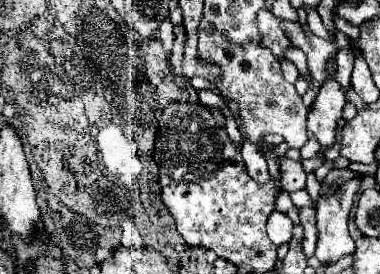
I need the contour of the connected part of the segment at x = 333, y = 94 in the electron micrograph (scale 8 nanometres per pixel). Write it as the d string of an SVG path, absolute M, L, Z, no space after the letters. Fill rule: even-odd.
M330 57L326 61L326 79L320 85L316 101L308 109L308 131L324 149L334 143L334 127L342 117L342 107L346 103L344 91L336 81L336 69L336 57Z

